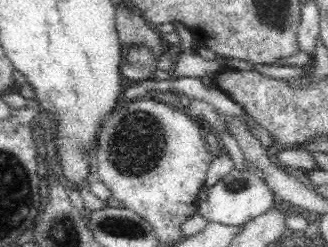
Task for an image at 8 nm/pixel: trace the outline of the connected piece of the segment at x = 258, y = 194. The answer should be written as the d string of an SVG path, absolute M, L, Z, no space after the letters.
M233 170L209 187L207 199L198 202L198 213L208 222L230 226L242 226L273 207L273 192L265 181L248 170Z

